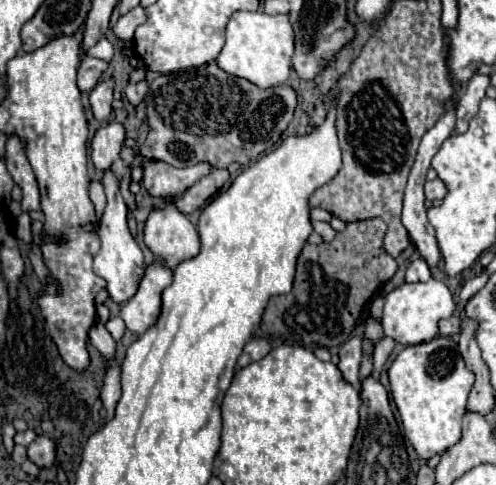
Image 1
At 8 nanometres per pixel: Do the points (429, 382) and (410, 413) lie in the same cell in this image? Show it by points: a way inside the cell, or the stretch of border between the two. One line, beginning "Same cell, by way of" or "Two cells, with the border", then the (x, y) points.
Same cell, by way of (417, 397)

